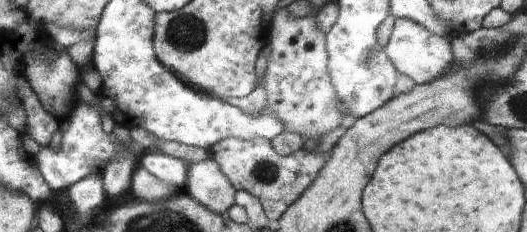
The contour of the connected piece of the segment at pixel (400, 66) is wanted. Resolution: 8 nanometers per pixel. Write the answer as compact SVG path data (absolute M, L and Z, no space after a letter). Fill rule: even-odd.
M398 18L395 20L392 34L387 45L383 47L383 52L387 56L390 64L395 68L399 75L407 75L415 83L431 82L436 80L437 76L443 74L448 65L452 63L452 46L450 41L439 36L433 36L415 24L413 20Z

